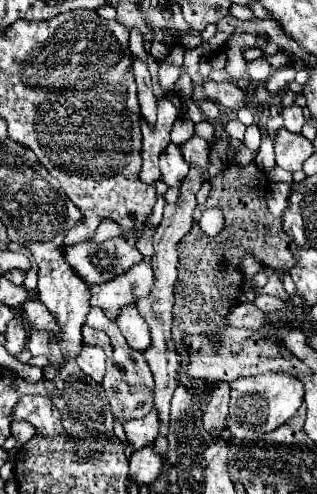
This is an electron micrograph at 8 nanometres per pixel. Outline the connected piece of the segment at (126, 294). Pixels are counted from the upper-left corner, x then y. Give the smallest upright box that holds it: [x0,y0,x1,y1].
[90,262,154,320]

